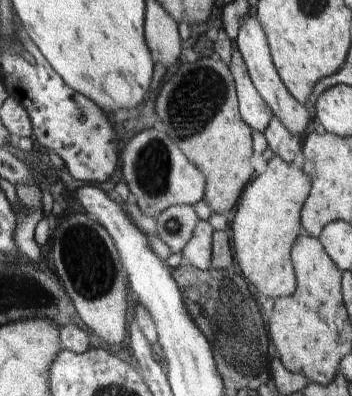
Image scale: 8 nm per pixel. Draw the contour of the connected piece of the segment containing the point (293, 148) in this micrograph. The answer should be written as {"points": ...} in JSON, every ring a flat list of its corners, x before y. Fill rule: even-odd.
{"points":[[271,117,269,125,263,131,267,149,273,151,273,155,279,155,285,163,293,163,293,159,297,157,297,153,301,153,299,147,299,137,297,135,289,135,289,131,285,129,285,125,279,123,279,117]]}

